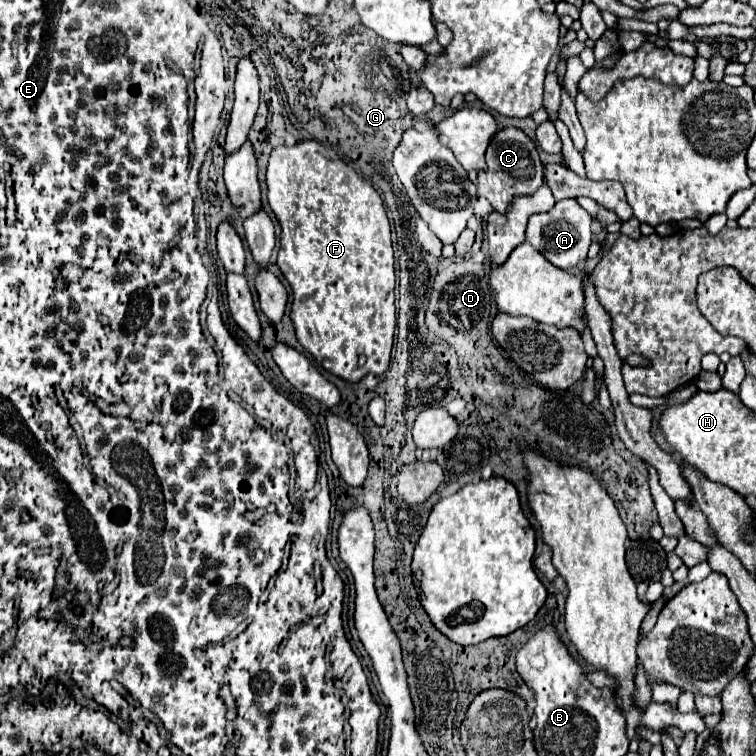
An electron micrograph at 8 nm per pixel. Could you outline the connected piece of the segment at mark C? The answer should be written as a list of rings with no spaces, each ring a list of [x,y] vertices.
[[[502,128],[490,142],[488,152],[486,152],[486,172],[484,178],[480,180],[480,192],[488,198],[492,208],[496,212],[506,212],[508,204],[512,202],[514,196],[522,194],[532,194],[536,188],[544,184],[544,166],[538,158],[538,150],[534,142],[518,128]]]

